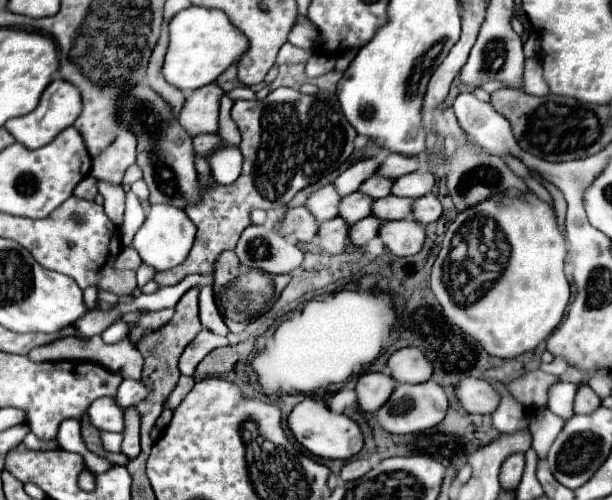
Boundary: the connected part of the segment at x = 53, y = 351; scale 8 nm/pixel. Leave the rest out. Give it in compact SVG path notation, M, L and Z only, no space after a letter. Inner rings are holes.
M73 336L63 338L63 340L55 340L51 344L45 346L37 346L27 354L33 362L43 362L43 360L61 360L61 358L69 358L69 360L91 360L91 362L99 362L99 366L107 366L107 370L115 370L119 372L123 378L135 378L139 380L143 374L143 356L141 352L135 348L133 342L129 340L121 340L117 344L105 344L101 340L101 336L93 336L89 340L79 340Z

